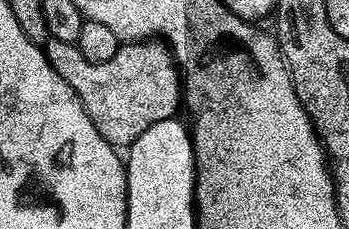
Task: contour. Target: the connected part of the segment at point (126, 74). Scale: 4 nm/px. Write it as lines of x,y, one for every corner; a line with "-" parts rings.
144,38
120,43
117,54
109,62
89,62
78,44
48,39
47,60
73,86
73,94
81,98
85,114
93,118
97,134
123,150
153,126
153,122
170,120
181,108
181,77
170,48
159,38

